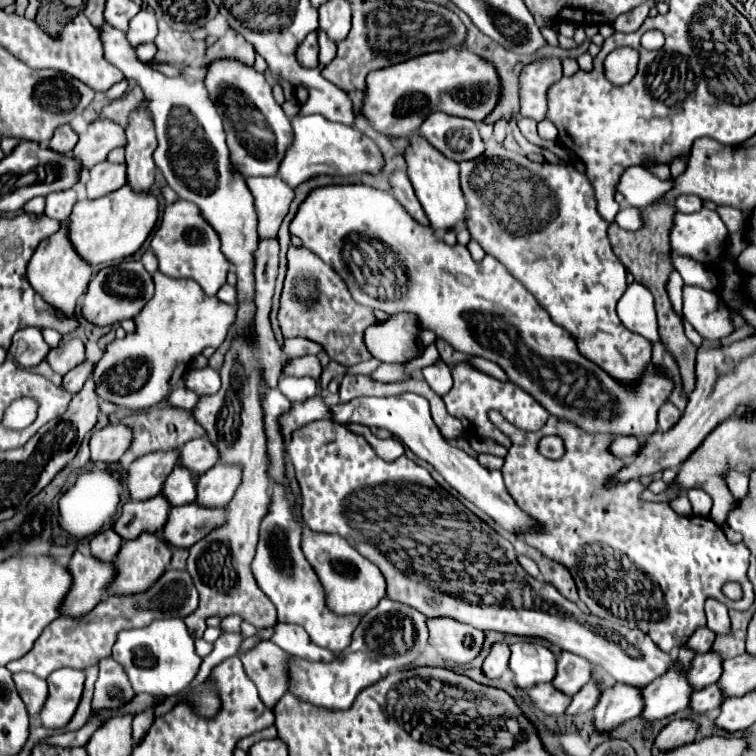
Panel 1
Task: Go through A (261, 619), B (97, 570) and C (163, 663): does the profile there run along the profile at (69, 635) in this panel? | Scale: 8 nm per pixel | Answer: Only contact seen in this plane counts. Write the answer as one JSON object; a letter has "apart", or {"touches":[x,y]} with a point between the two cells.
{"A":{"touches":[197,592]},"B":{"touches":[84,614]},"C":{"touches":[141,627]}}

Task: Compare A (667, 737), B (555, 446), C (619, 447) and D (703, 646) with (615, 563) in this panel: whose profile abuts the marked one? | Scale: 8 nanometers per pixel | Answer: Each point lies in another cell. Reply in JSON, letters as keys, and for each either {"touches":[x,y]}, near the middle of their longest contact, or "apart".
{"A":"apart","B":{"touches":[548,456]},"C":{"touches":[612,454]},"D":{"touches":[693,632]}}

